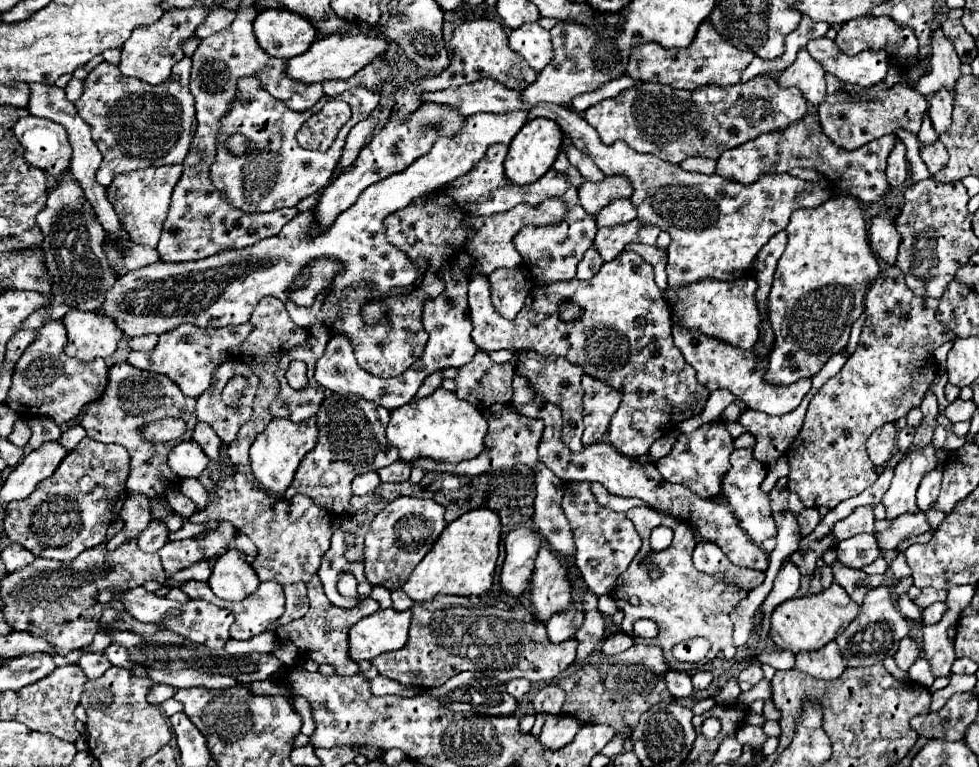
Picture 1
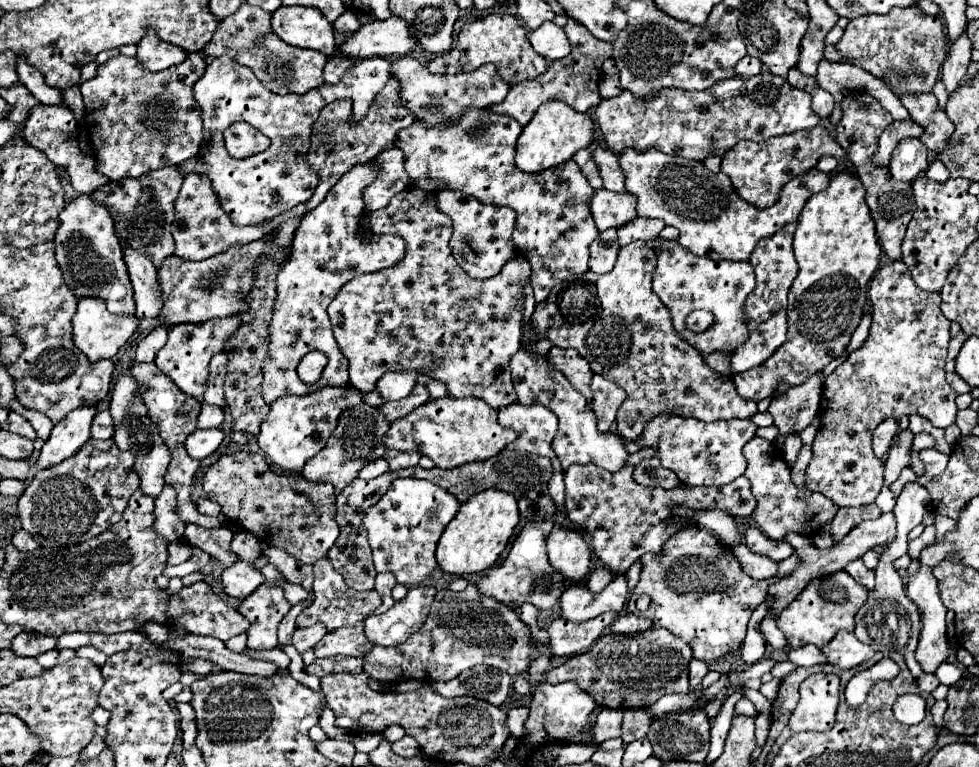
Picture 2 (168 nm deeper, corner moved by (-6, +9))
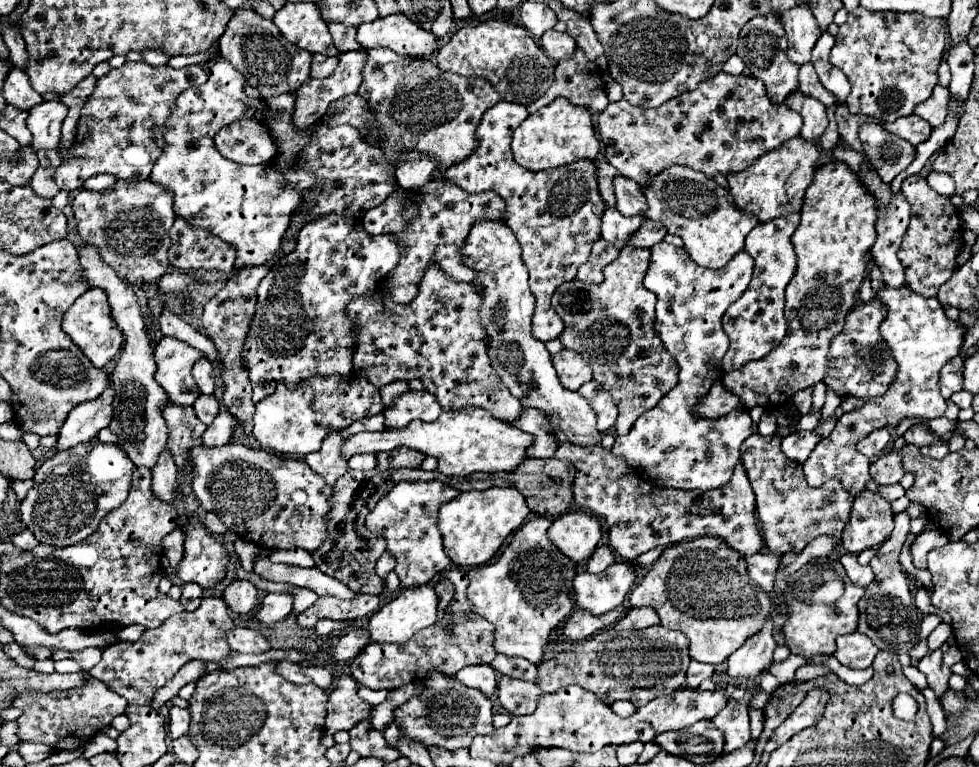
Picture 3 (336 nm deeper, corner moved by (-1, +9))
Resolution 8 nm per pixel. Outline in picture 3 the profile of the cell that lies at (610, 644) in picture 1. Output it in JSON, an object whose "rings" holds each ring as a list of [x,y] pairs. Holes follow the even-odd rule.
{"rings":[[[632,608],[624,618],[620,618],[614,628],[616,630],[642,630],[660,624],[660,618],[654,608]]]}

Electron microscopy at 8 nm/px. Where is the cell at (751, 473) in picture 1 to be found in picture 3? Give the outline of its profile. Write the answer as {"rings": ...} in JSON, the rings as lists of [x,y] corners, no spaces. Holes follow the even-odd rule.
{"rings":[[[752,434],[742,444],[742,462],[756,494],[756,514],[762,524],[768,550],[778,556],[786,552],[802,552],[806,544],[818,536],[832,536],[836,542],[840,542],[842,530],[850,520],[854,496],[842,486],[840,480],[838,488],[832,490],[808,486],[802,464],[790,460],[782,452],[780,442],[782,438],[776,434]],[[824,496],[834,496],[834,502],[824,502]]]}

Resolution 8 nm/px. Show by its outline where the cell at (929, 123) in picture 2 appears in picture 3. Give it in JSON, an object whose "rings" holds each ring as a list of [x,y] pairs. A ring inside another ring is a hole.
{"rings":[[[936,84],[932,96],[926,102],[918,104],[918,108],[914,110],[914,114],[918,114],[920,118],[928,120],[936,128],[936,126],[940,126],[944,122],[944,118],[948,114],[948,102],[950,102],[948,88]]]}

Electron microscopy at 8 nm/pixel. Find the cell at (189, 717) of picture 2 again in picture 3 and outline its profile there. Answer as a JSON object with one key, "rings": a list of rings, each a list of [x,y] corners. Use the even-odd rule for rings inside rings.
{"rings":[[[172,706],[170,714],[168,714],[168,730],[170,730],[170,738],[176,740],[180,736],[184,736],[188,732],[190,726],[190,714],[186,708],[178,708]]]}

